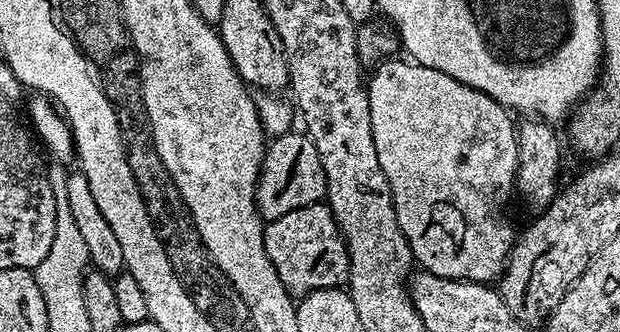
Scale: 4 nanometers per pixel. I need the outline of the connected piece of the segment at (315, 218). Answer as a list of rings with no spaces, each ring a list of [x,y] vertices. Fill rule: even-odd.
[[[327,203],[290,210],[290,214],[282,214],[282,218],[267,221],[264,245],[266,258],[270,258],[282,286],[293,297],[303,298],[318,290],[338,288],[347,281],[348,247]]]

